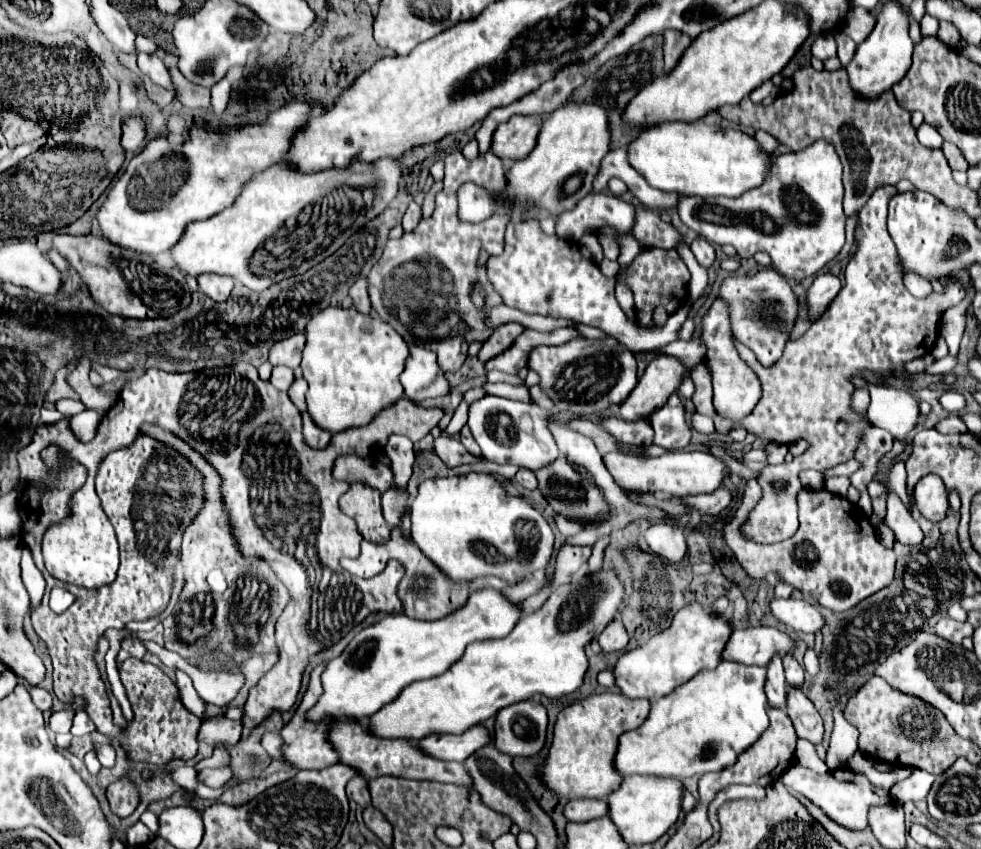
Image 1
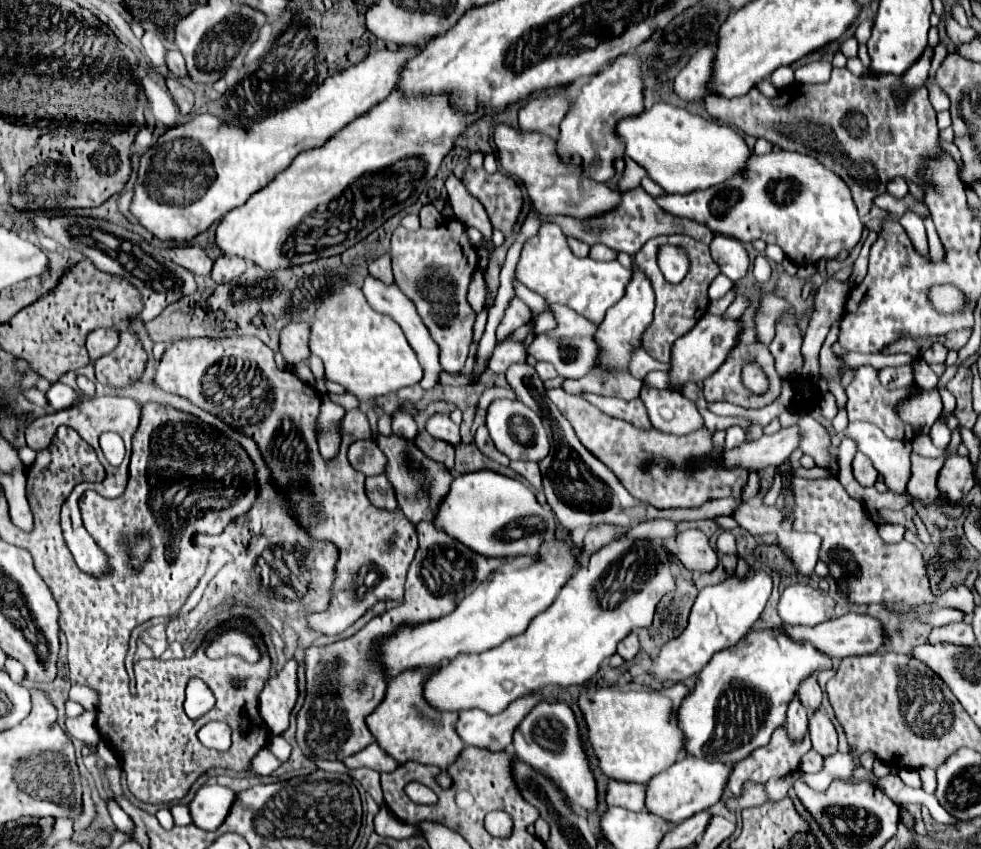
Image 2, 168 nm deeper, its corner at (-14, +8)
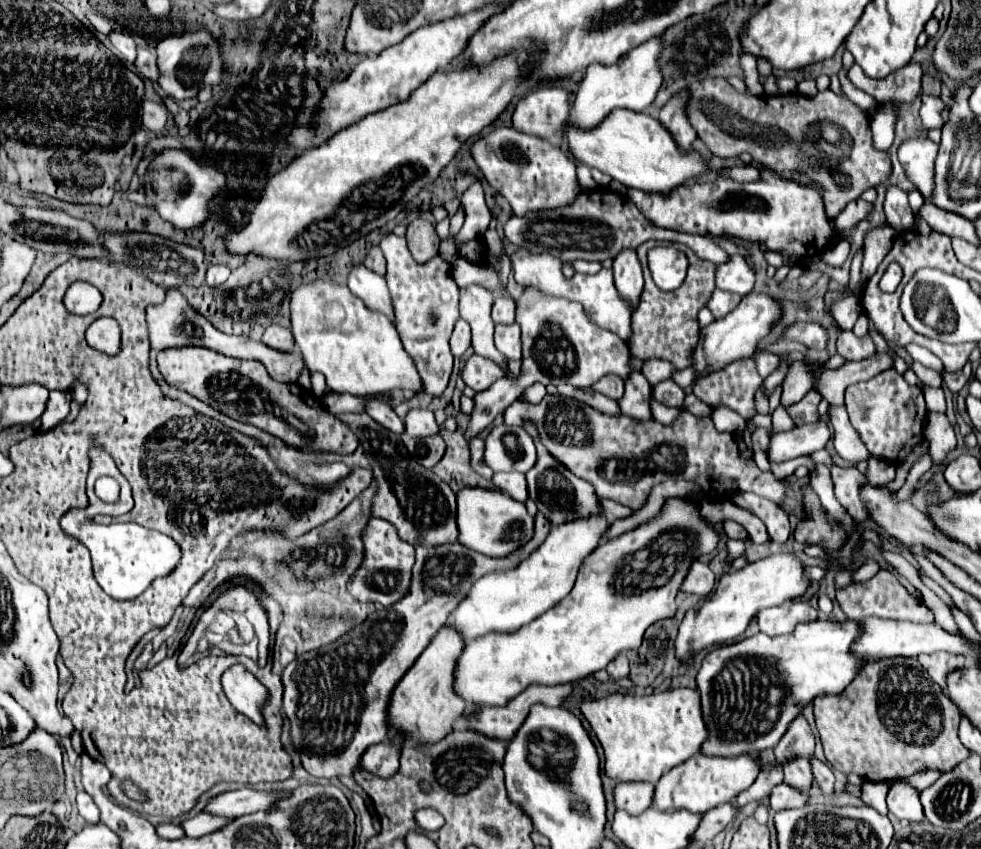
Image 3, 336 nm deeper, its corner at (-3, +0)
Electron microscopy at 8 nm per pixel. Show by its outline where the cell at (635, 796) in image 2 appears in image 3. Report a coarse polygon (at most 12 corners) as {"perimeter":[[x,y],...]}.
{"perimeter":[[619,782],[617,810],[637,816],[651,806],[655,784]]}

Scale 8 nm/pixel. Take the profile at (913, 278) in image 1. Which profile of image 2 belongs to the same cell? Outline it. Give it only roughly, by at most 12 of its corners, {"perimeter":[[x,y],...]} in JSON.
{"perimeter":[[906,212],[900,220],[918,254],[930,260],[926,228],[920,216]]}

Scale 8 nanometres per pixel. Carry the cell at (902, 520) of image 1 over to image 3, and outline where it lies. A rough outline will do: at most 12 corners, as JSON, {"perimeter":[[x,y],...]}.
{"perimeter":[[829,404],[837,454],[857,464],[871,454],[851,428],[845,406]]}

